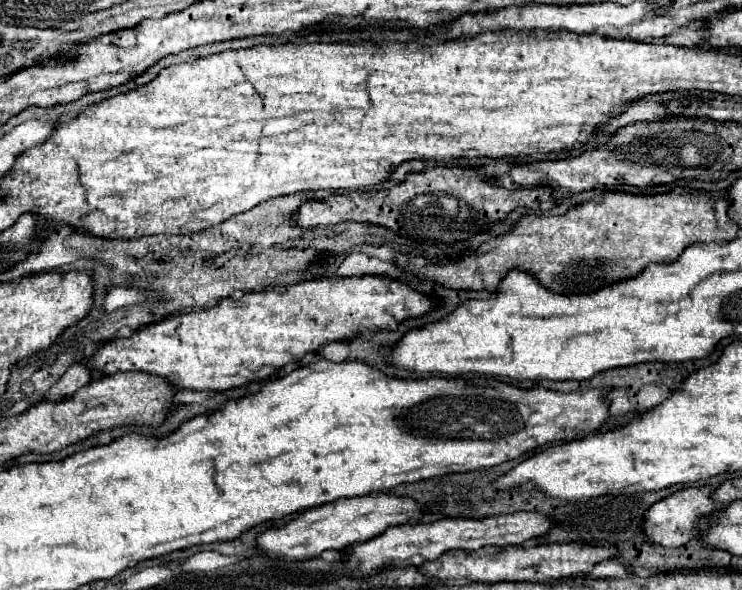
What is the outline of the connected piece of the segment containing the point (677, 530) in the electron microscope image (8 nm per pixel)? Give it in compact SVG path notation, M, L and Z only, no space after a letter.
M684 488L680 492L670 494L668 498L662 498L660 502L652 504L650 510L646 510L646 516L642 522L642 534L646 536L646 542L668 546L668 548L684 546L690 538L694 538L698 534L696 518L722 508L716 502L712 502L710 494L712 494L710 488Z

